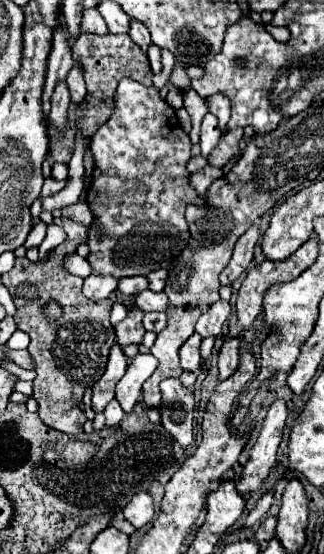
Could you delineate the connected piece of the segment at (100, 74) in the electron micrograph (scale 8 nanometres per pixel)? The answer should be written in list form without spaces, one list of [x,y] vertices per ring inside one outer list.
[[[114,33],[78,35],[78,39],[72,45],[72,53],[74,53],[74,59],[84,67],[86,87],[88,87],[88,93],[92,95],[92,101],[88,101],[86,107],[80,105],[80,111],[78,111],[78,123],[84,135],[92,135],[98,123],[104,123],[112,115],[114,91],[122,77],[132,77],[148,87],[152,85],[152,69],[148,63],[148,55],[140,47],[136,47],[136,43],[132,43],[132,39],[126,33],[124,35],[114,35]]]

